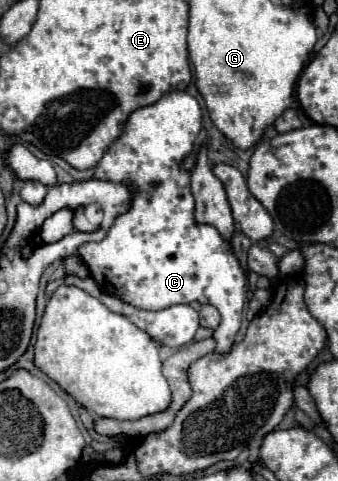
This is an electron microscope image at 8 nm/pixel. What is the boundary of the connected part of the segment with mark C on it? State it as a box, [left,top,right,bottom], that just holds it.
[77,91,247,353]

